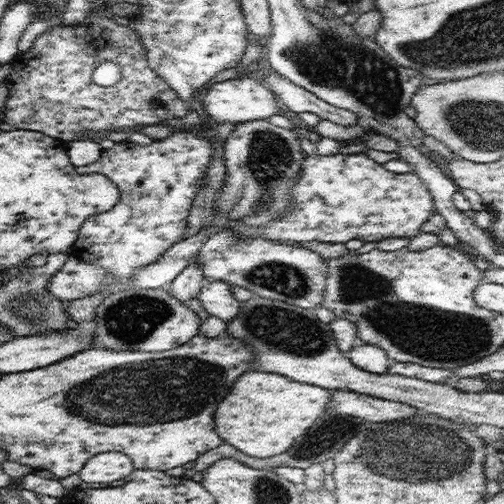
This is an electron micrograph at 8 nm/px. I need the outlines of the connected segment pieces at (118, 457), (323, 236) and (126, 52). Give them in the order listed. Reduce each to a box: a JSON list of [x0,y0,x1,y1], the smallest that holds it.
[[79,452,133,486],[232,153,435,246],[2,16,189,141]]

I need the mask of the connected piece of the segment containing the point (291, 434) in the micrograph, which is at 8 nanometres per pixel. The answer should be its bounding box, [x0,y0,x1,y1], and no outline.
[216,372,332,458]

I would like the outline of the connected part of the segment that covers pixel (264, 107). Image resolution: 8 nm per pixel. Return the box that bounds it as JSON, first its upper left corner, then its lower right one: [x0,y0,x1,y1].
[202,78,282,124]

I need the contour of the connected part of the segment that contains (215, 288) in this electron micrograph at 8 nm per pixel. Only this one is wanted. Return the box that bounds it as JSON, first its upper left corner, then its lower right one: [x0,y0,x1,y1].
[198,279,240,323]

